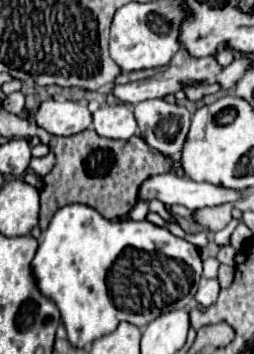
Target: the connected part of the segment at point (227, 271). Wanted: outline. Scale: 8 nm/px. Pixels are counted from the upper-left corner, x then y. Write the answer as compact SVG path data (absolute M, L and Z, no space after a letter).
M219 265L219 275L217 275L217 279L219 279L219 285L225 289L225 287L229 287L231 283L233 283L233 267L229 267L229 265Z

